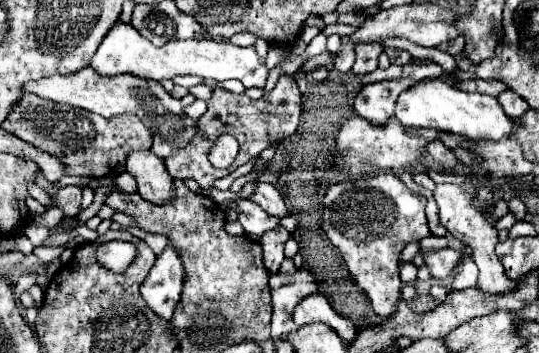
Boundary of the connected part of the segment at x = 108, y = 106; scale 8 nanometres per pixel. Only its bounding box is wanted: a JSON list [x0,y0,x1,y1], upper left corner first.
[24,66,196,158]

